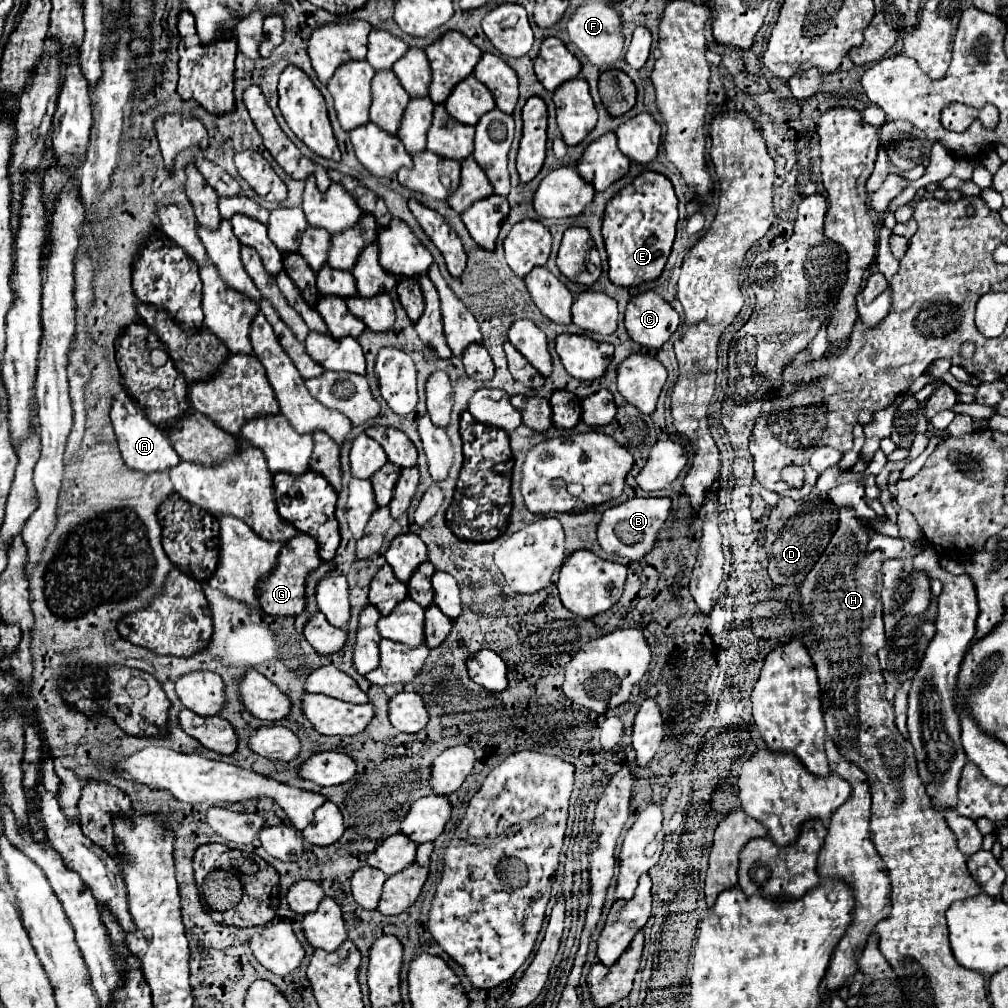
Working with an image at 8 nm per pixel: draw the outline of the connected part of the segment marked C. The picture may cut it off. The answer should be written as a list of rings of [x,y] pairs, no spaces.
[[[645,291],[627,303],[625,327],[629,337],[645,347],[661,349],[679,325],[677,311],[655,291]]]

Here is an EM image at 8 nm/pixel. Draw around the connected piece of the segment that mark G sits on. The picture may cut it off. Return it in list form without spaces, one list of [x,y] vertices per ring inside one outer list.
[[[297,533],[289,539],[279,551],[277,567],[257,583],[261,609],[269,615],[299,615],[305,609],[305,577],[317,567],[317,563],[321,563],[321,557],[317,555],[317,541],[311,535]]]

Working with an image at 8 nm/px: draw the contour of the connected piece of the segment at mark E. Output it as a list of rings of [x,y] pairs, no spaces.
[[[643,171],[625,185],[605,207],[603,239],[609,255],[609,279],[621,287],[653,281],[661,275],[677,225],[677,195],[671,181],[655,171]]]

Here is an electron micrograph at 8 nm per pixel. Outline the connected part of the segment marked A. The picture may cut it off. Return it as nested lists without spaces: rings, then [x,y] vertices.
[[[121,389],[115,397],[113,397],[113,405],[111,405],[111,423],[115,429],[115,437],[119,443],[119,451],[123,461],[131,467],[131,469],[139,469],[145,473],[153,473],[153,471],[165,471],[173,465],[177,465],[181,459],[175,453],[169,437],[165,435],[165,431],[157,425],[153,425],[145,411],[137,405],[137,401],[125,391]]]

